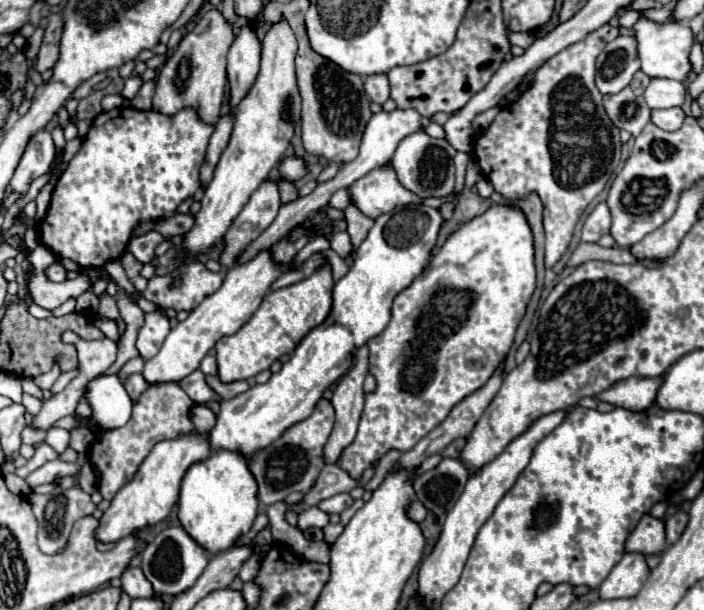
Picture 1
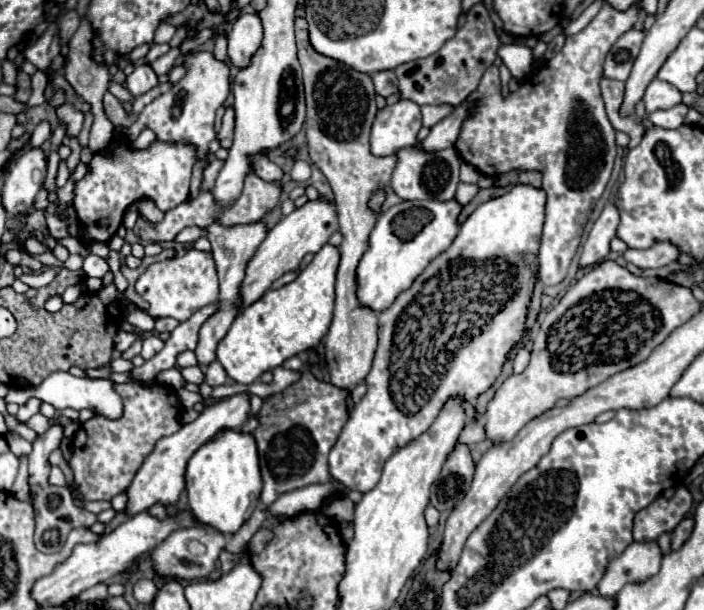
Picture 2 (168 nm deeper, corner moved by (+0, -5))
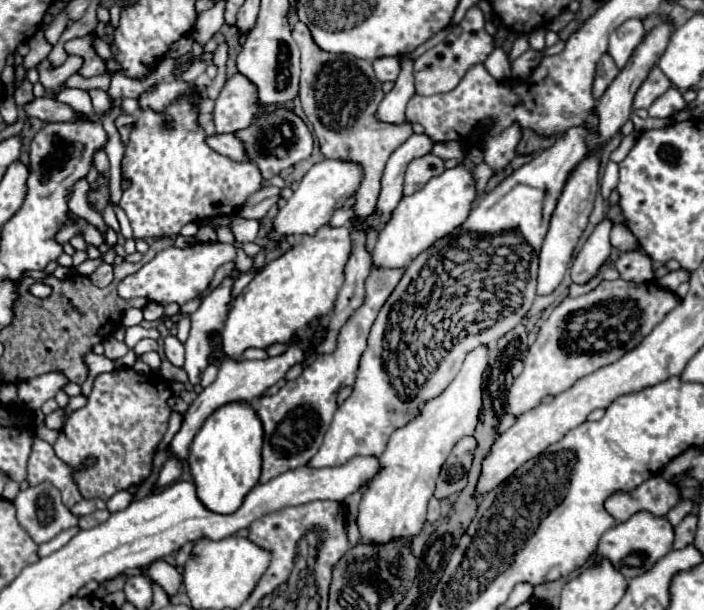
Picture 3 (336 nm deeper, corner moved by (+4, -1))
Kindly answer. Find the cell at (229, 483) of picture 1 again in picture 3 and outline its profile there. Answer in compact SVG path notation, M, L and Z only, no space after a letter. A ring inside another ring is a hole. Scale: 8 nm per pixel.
M247 402L219 406L195 434L189 450L189 466L199 500L217 514L235 512L245 494L259 482L263 424Z

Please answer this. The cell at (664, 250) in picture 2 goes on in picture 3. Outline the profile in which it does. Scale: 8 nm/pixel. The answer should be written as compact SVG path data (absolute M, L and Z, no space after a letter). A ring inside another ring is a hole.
M637 250L625 252L617 258L615 268L619 278L627 282L651 282L653 280L653 260L639 254Z

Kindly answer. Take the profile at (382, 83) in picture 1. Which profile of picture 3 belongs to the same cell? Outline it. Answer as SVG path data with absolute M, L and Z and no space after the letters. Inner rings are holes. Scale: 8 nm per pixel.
M377 58L373 62L373 68L381 82L387 82L387 80L395 82L395 78L399 76L399 60L397 58Z

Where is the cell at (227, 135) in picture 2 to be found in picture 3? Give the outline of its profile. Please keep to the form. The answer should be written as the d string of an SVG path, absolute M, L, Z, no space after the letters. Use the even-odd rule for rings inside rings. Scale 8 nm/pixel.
M237 72L231 78L227 78L225 86L221 88L215 100L213 110L215 132L231 134L235 130L247 128L257 112L259 106L257 106L255 84L247 76Z

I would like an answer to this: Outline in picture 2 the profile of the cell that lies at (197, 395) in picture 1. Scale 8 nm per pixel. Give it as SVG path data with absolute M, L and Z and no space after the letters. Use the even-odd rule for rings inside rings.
M179 368L161 372L161 374L157 376L157 382L159 382L159 384L163 384L163 386L169 386L169 388L173 388L175 392L177 392L177 390L181 390L181 388L185 388L185 384L187 384L187 382L185 382L185 378L181 376Z

